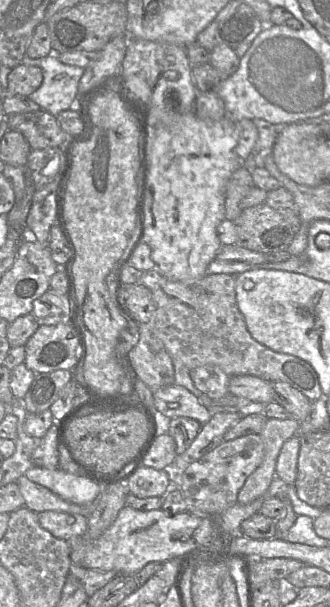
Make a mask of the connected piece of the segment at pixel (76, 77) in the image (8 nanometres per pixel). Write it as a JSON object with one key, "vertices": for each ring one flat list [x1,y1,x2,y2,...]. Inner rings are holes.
{"vertices":[[53,53,38,59,32,59,25,55,22,63,37,66,43,71,43,82,41,86,29,96,42,110,54,116,69,109,80,110,81,104,78,98,78,88,79,82,85,73,85,68,64,64,57,56,53,55]]}

